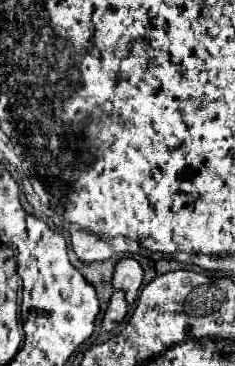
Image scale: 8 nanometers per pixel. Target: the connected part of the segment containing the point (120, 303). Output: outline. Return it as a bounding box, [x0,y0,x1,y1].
[102,290,128,332]

